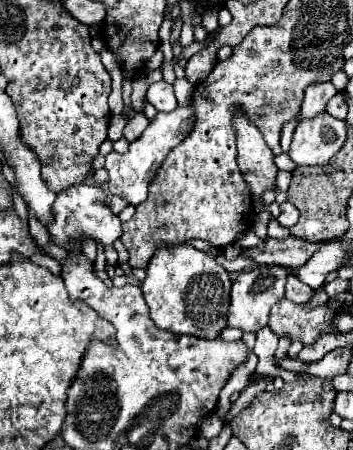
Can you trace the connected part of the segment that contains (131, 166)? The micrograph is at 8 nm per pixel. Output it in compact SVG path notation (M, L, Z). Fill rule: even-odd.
M191 105L185 107L177 107L171 113L157 113L157 117L149 123L149 127L145 129L145 133L131 143L129 153L119 155L115 151L111 151L105 157L105 167L109 171L109 181L107 187L113 195L119 195L123 199L127 199L131 205L139 205L147 199L149 193L149 183L153 181L157 169L161 167L161 163L165 161L165 157L169 155L169 151L173 147L177 147L193 129L195 123L195 113L191 109Z

